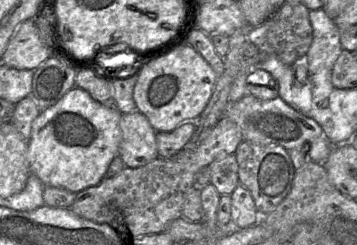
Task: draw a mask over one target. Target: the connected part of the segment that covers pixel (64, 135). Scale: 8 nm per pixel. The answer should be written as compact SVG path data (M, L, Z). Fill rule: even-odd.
M74 86L33 121L27 152L30 172L45 186L76 194L98 185L112 160L119 155L121 115L117 109L103 106L87 91Z

